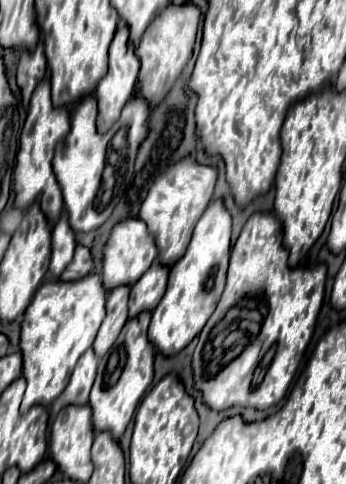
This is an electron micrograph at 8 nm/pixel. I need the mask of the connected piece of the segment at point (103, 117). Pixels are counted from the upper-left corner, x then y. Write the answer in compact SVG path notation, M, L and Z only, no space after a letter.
M118 25L118 31L110 43L108 51L108 71L96 87L98 99L98 127L108 129L120 115L120 109L134 93L134 83L138 79L140 61L130 47L128 27Z

